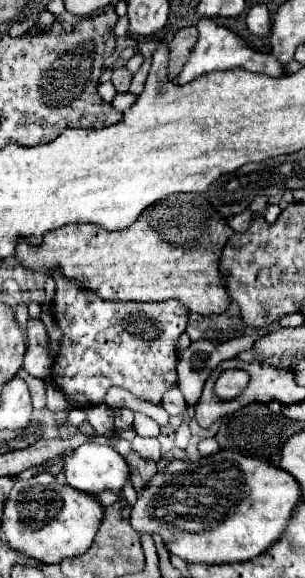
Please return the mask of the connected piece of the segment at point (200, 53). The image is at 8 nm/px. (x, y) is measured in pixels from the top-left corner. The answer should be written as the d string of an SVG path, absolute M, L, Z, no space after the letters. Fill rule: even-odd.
M201 18L199 20L197 32L199 32L197 44L191 50L191 54L189 54L189 58L187 58L181 74L177 78L177 84L181 84L181 86L193 82L195 78L199 78L203 74L217 72L217 70L233 70L233 68L245 68L249 72L263 72L263 74L269 74L269 76L281 76L283 74L283 66L277 60L273 60L273 56L251 50L237 34L233 34L225 26L217 26L209 18Z

